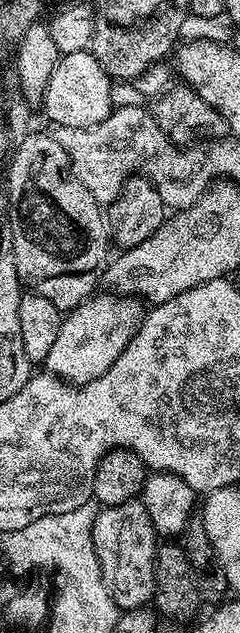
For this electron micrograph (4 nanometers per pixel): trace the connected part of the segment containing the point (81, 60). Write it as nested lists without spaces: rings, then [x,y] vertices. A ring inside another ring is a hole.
[[[94,51],[62,54],[57,66],[53,66],[49,86],[45,86],[42,111],[47,111],[48,118],[55,126],[73,126],[74,128],[97,126],[97,122],[105,122],[105,118],[109,118],[109,114],[113,111],[109,98],[112,83],[103,61],[95,55]]]

